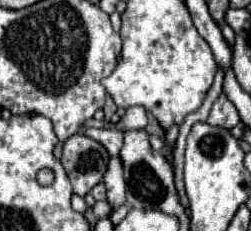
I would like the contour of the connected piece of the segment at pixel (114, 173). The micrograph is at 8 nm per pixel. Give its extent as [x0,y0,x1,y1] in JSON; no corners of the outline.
[105,157,125,209]

